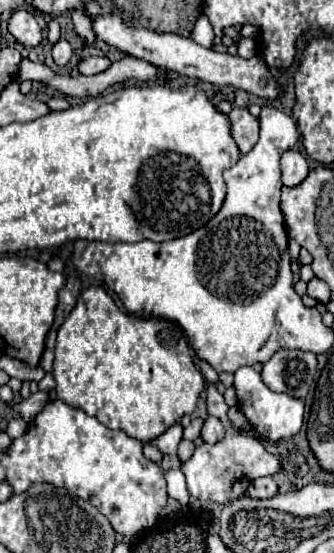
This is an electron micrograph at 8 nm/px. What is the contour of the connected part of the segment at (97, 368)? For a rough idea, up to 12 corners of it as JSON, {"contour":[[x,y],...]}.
{"contour":[[102,287],[58,329],[56,397],[154,441],[204,377],[180,325]]}

